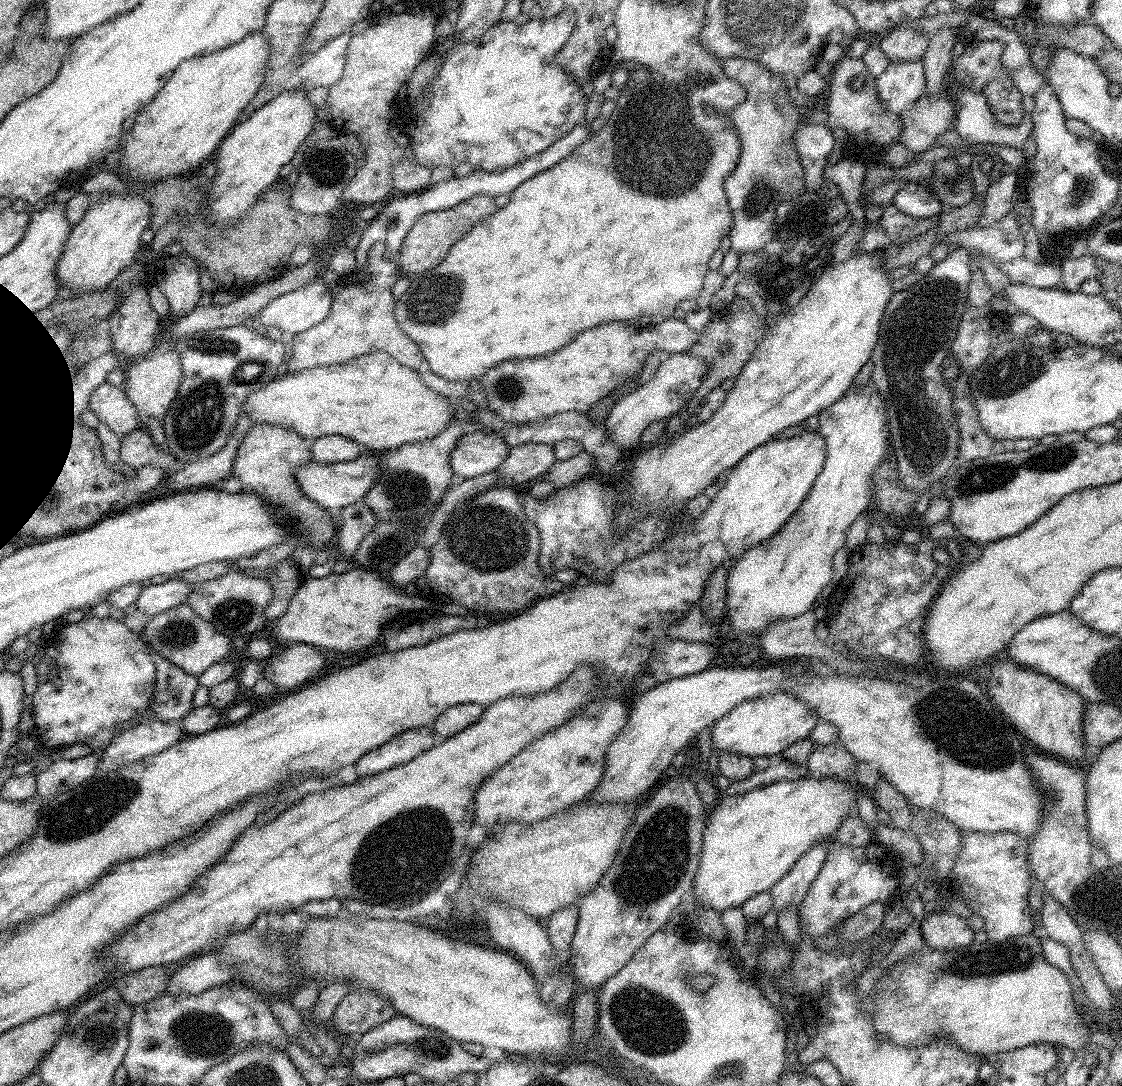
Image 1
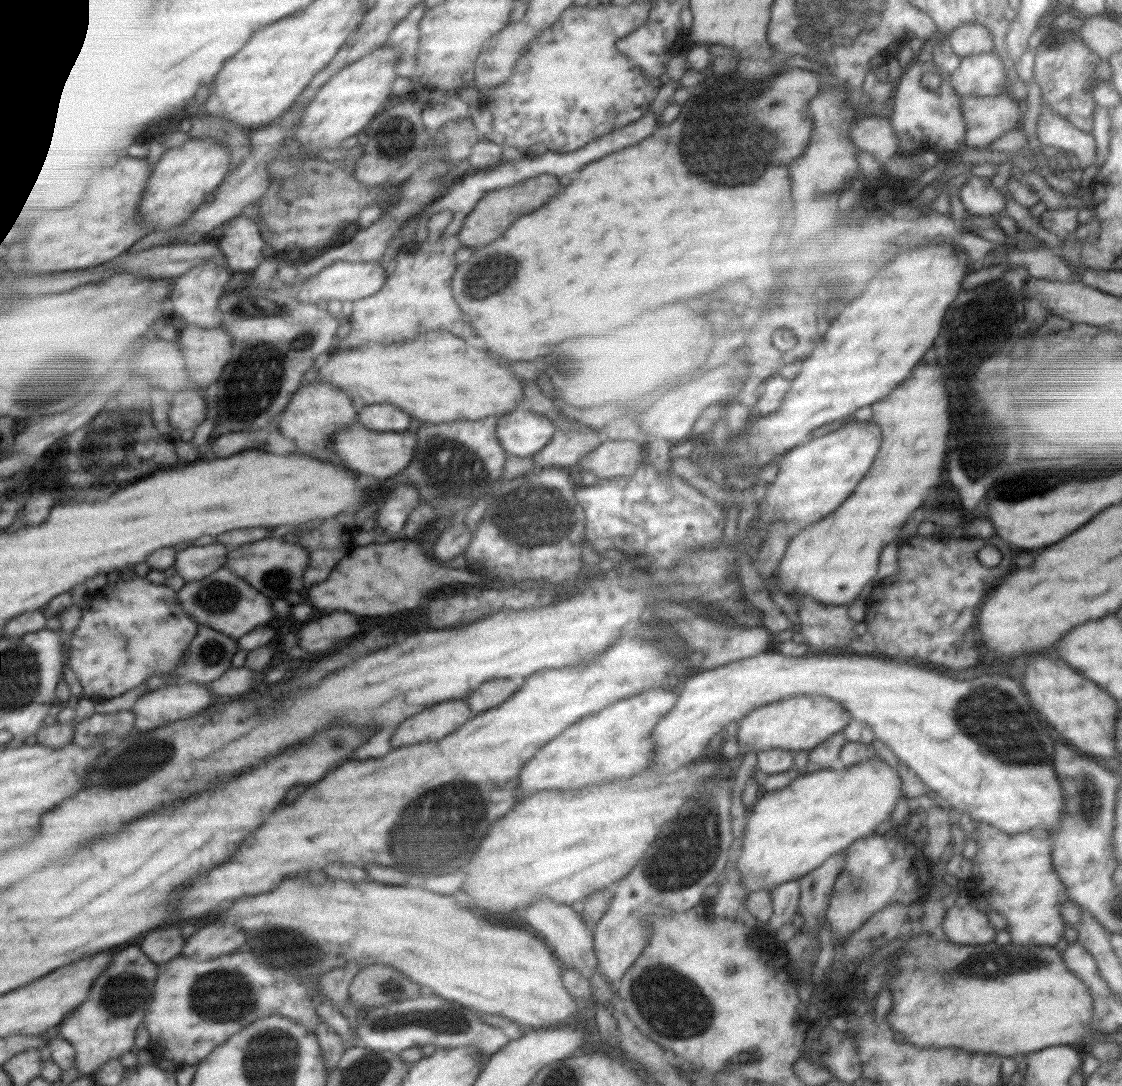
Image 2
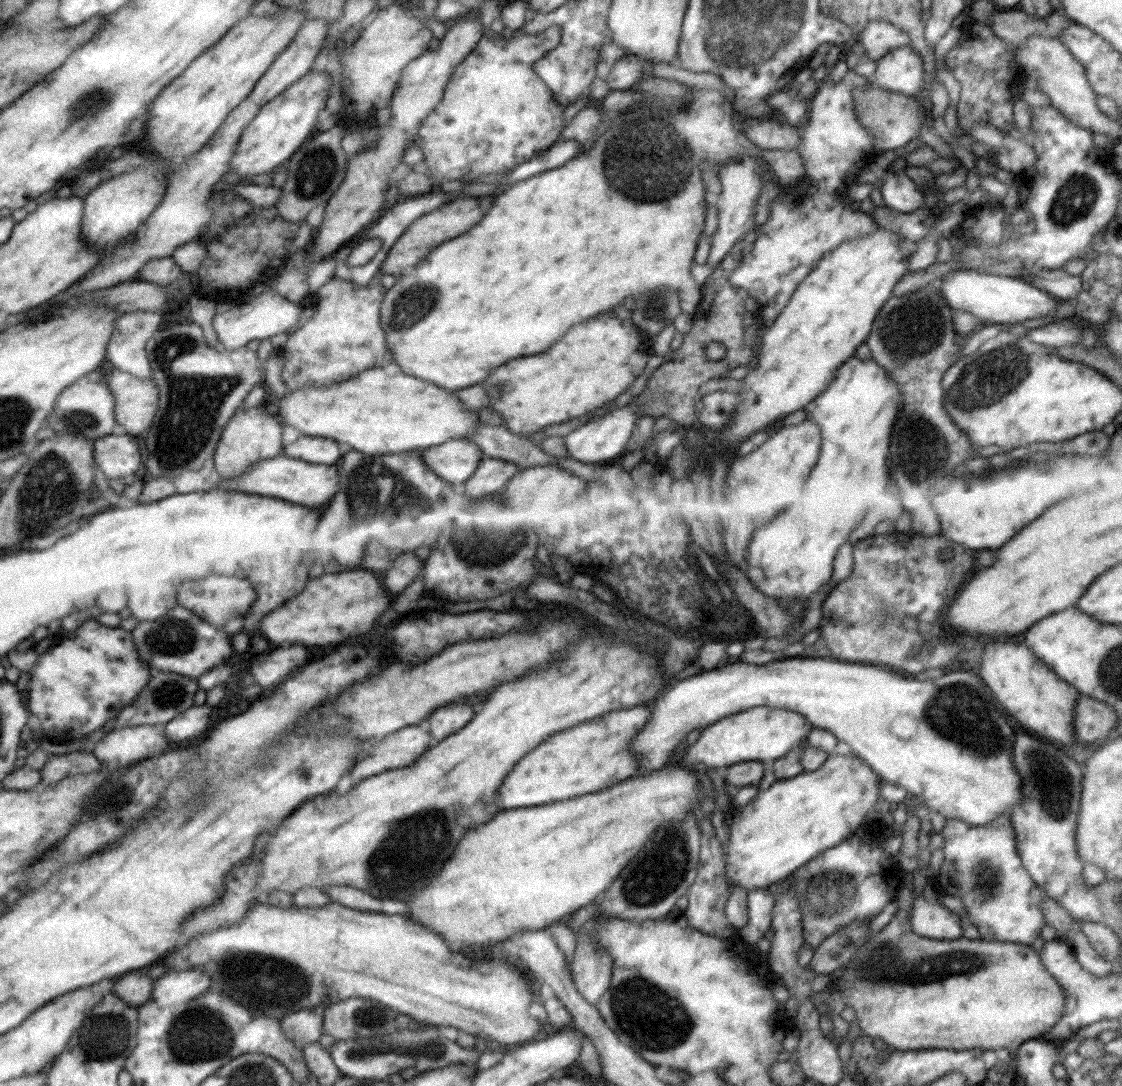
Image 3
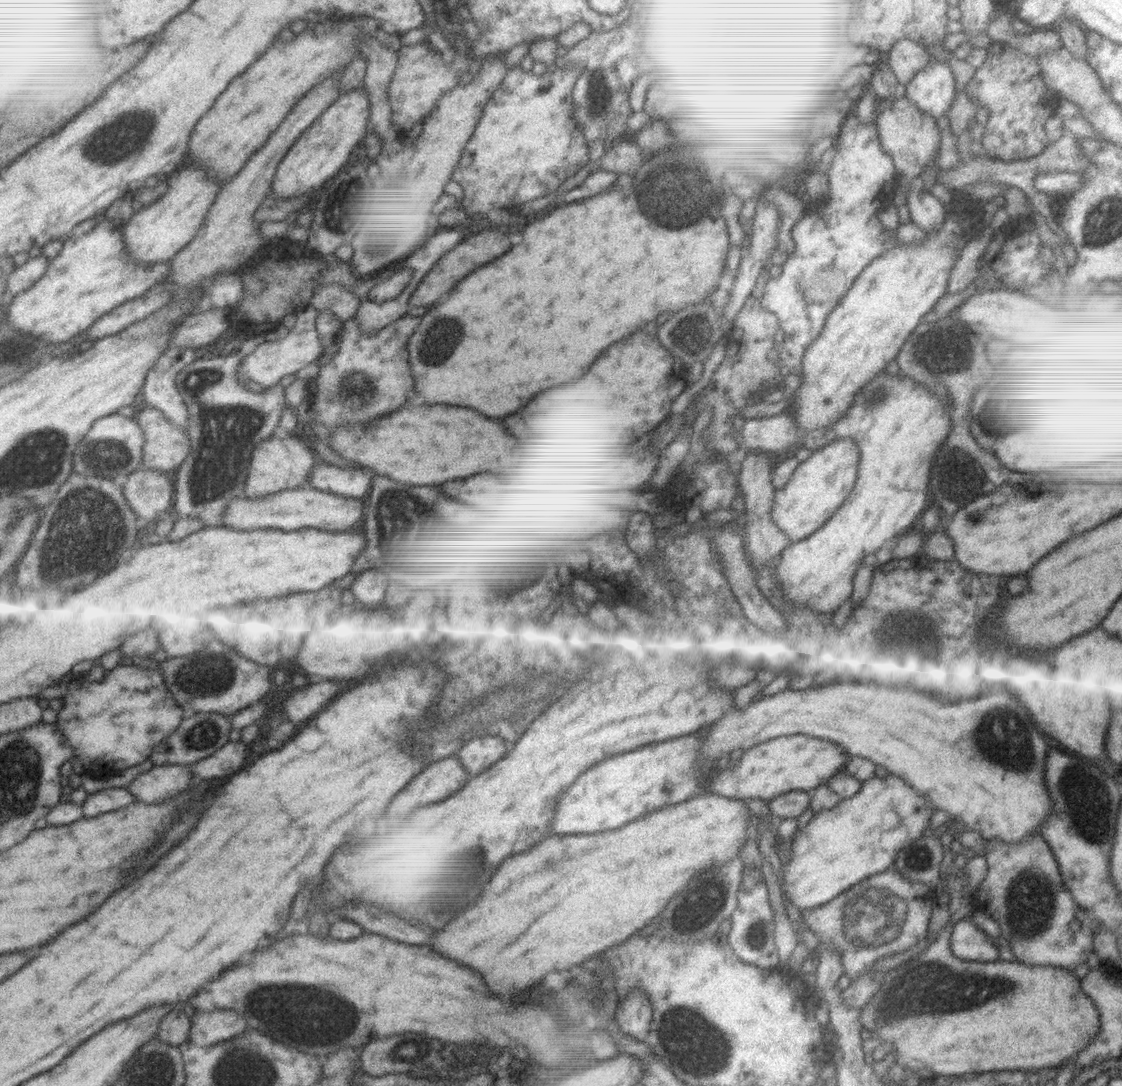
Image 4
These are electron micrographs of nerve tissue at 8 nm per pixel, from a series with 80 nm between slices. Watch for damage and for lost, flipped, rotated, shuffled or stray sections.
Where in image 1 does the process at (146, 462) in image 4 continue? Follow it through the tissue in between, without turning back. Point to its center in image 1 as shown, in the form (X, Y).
(150, 386)

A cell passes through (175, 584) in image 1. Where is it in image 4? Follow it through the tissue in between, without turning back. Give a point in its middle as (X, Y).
(186, 636)

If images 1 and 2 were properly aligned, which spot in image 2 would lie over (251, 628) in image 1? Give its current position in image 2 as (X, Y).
(297, 593)

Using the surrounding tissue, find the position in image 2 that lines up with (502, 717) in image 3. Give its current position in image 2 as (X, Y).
(536, 695)

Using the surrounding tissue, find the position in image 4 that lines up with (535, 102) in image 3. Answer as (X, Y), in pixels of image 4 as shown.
(566, 130)

